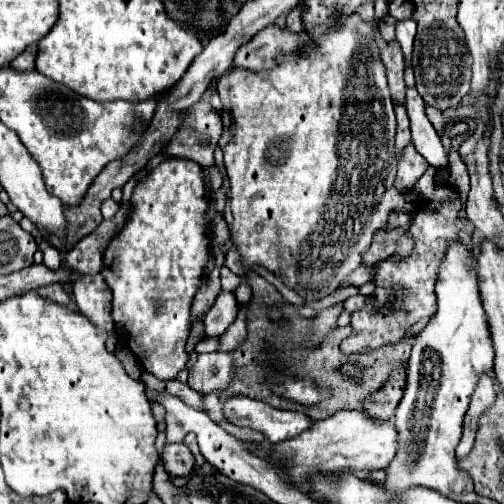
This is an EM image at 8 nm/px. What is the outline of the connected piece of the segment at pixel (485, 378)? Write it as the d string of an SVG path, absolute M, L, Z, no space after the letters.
M482 373L478 383L476 383L476 389L472 393L472 399L470 399L470 407L464 415L464 433L462 433L462 439L456 447L456 459L462 461L474 447L474 439L476 439L476 431L478 431L478 421L482 417L482 413L486 413L492 403L496 401L496 391L494 391L494 381L490 377L490 373Z

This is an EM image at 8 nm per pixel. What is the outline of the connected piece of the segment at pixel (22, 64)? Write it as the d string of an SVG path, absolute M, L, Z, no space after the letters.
M36 45L26 47L24 53L20 53L20 55L10 63L10 67L16 67L16 71L24 71L24 69L30 71L30 69L34 69L34 57L36 57L36 51L38 51Z

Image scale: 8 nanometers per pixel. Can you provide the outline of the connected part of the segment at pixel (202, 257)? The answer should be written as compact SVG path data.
M168 159L152 173L140 179L132 191L132 215L120 233L108 243L104 253L102 275L112 289L112 317L118 333L126 339L128 347L136 353L144 371L162 381L176 379L186 367L188 353L184 349L190 333L192 299L200 287L200 275L208 261L210 237L204 233L204 213L208 209L208 193L204 189L202 167L194 161Z

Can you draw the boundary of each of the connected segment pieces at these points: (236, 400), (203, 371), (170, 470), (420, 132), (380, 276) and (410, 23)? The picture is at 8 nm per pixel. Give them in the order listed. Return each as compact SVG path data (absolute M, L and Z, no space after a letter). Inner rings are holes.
M242 395L232 397L224 411L228 411L228 419L232 419L232 423L262 431L270 443L292 439L314 425L314 421L300 411L274 409L268 403L244 399Z
M214 351L198 357L188 373L188 385L200 395L224 391L234 379L234 353Z
M168 443L160 457L166 473L172 477L186 477L194 469L194 455L184 443Z
M408 89L406 91L406 111L410 117L410 129L412 129L412 143L416 147L416 151L420 151L420 155L434 167L434 169L444 169L448 167L448 157L444 151L444 145L440 143L440 137L436 133L436 129L432 127L432 123L428 121L428 117L424 115L424 101L418 95L416 89Z
M450 183L438 185L432 199L418 197L416 209L418 209L416 219L412 219L408 227L416 247L412 255L402 263L394 263L392 259L376 263L376 275L372 277L372 281L376 283L376 293L366 297L364 309L352 313L350 325L354 327L354 335L344 341L342 345L344 353L368 351L372 347L398 343L418 319L432 317L436 313L434 283L440 259L444 257L444 243L459 240L468 245L475 227L468 219L460 217L462 209L460 195L458 189Z
M408 19L408 21L402 21L402 23L396 25L396 39L402 45L406 63L412 57L412 41L414 41L414 35L416 35L416 23L414 23L414 19Z

